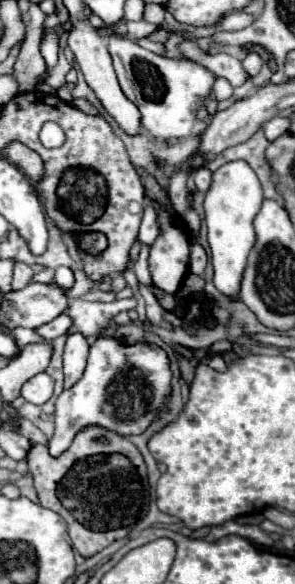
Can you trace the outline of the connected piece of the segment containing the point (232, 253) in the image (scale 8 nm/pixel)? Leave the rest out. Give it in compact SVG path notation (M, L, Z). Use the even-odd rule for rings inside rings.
M229 162L213 172L211 188L205 194L205 222L207 222L207 242L211 248L211 264L213 264L213 284L215 288L231 300L239 298L241 278L247 266L249 250L255 246L255 230L253 218L261 210L263 190L247 162Z

